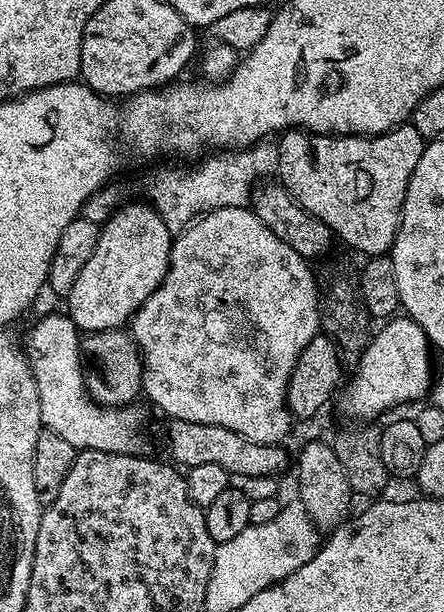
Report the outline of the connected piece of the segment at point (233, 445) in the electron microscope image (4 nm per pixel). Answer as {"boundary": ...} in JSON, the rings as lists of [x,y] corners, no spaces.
{"boundary":[[[174,420],[169,425],[170,427],[166,430],[166,438],[170,441],[171,456],[169,457],[179,467],[220,464],[220,468],[224,468],[227,474],[243,479],[248,476],[268,476],[269,474],[278,476],[286,466],[285,445],[256,444],[232,432],[232,428],[224,428],[220,424],[196,424]]]}

